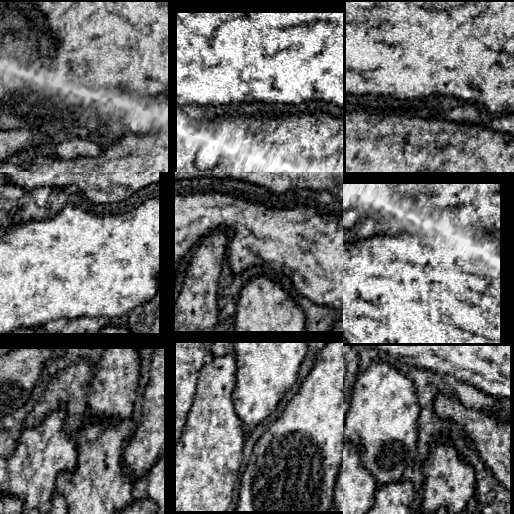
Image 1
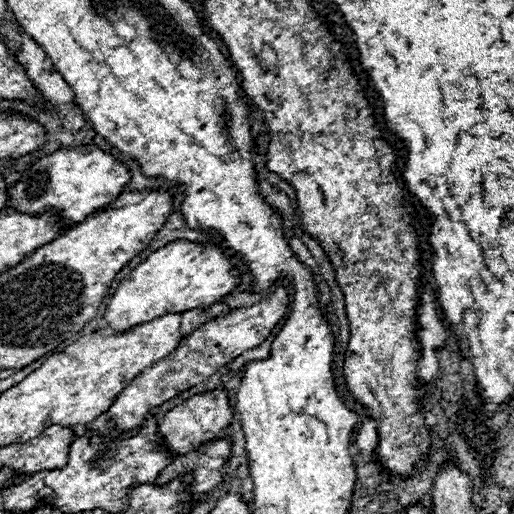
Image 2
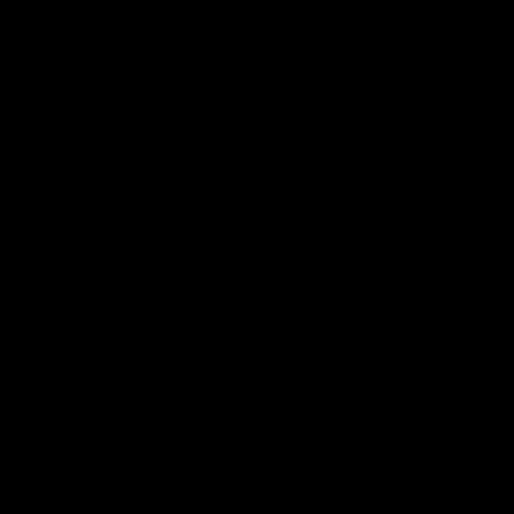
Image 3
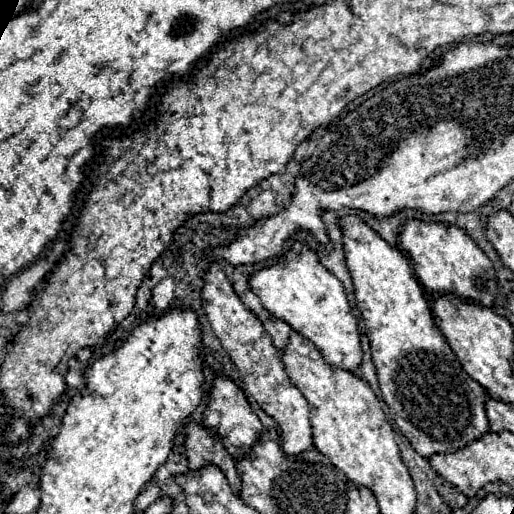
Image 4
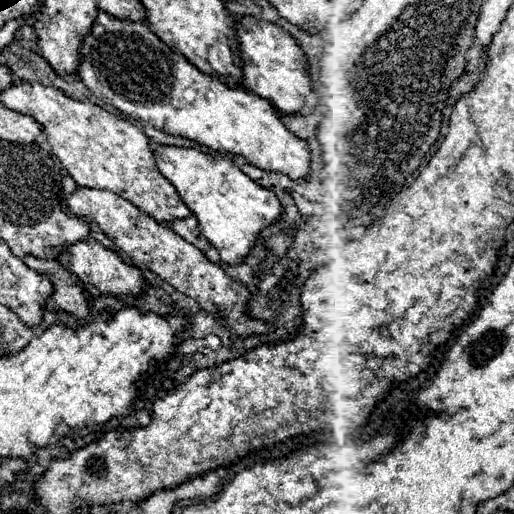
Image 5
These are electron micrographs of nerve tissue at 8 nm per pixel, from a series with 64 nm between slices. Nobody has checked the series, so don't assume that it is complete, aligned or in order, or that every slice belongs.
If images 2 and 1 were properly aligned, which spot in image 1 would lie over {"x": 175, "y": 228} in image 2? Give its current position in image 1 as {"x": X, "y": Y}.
{"x": 317, "y": 315}

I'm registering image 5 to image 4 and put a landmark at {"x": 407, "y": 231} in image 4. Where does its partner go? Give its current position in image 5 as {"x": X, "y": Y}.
{"x": 293, "y": 102}

